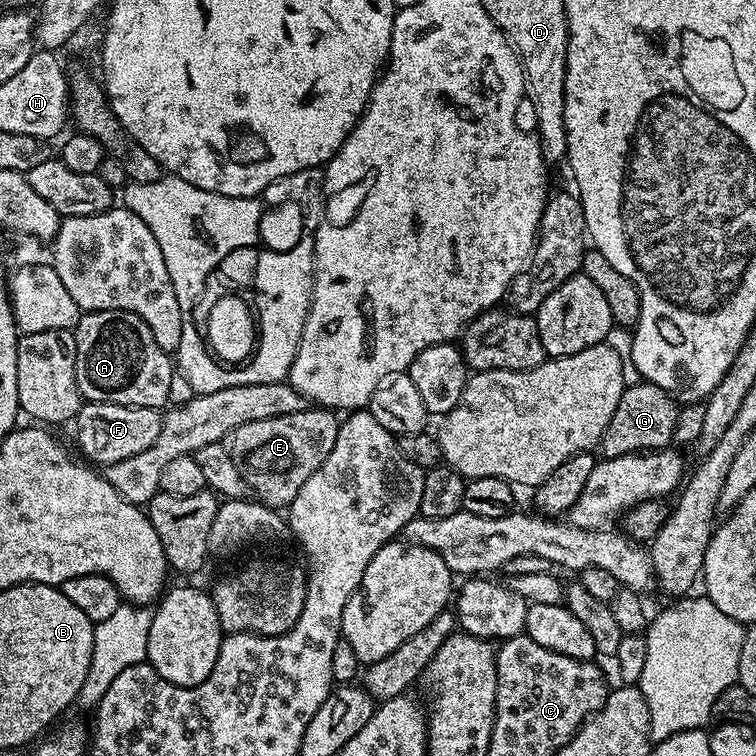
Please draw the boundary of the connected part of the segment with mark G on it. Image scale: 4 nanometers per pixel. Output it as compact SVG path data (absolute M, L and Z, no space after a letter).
M647 382L625 387L622 398L618 398L618 407L610 426L606 426L604 436L598 448L605 457L651 452L657 448L666 448L672 444L674 426L678 422L680 408L677 401L666 390Z

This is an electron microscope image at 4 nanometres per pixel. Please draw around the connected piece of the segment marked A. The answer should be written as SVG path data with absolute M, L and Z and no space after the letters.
M102 310L84 312L74 329L76 377L80 395L93 404L163 409L172 392L174 360L154 342L150 326L136 312Z

